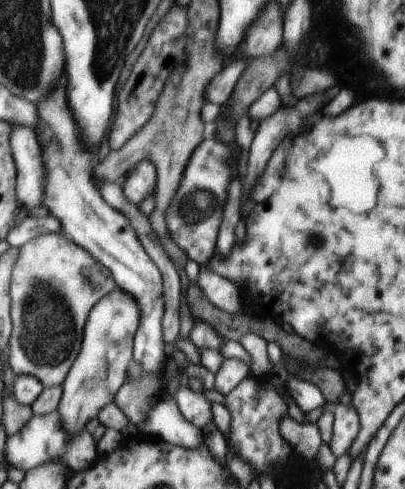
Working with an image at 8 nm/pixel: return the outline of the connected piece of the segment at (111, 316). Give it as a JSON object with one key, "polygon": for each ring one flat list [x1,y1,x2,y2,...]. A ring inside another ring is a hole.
{"polygon":[[120,288,112,290,100,298,96,306,92,306,87,324,84,325,82,348,61,385,61,396,56,408,60,415,60,426,66,434,84,430,88,422,97,418,104,406,113,402,127,376,139,322,140,306,136,306,136,298,128,296]]}

